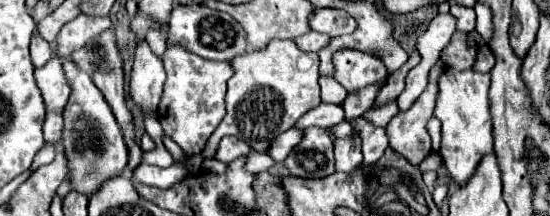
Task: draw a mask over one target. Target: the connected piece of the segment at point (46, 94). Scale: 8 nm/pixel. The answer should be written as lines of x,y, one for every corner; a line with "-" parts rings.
51,58
51,62
47,62
47,66
37,68
35,70
35,80
37,80
37,86
43,94
43,98
45,98
45,106
47,106
47,120
43,124
45,140
57,144
61,140
63,108
65,108
69,92
71,92
69,84
63,76
61,60

